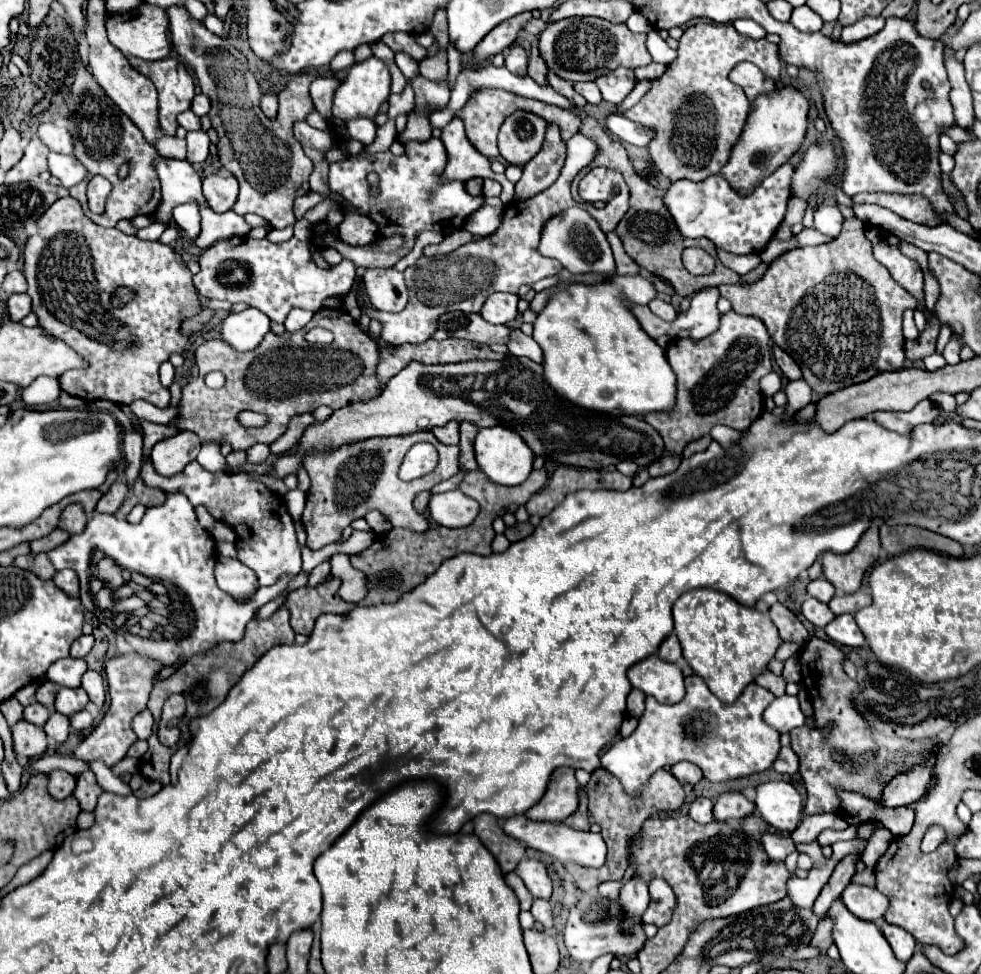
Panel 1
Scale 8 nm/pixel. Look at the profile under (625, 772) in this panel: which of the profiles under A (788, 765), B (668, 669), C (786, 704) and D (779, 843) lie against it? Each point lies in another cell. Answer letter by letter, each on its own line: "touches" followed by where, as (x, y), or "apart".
A: touches (776, 757)
B: touches (670, 703)
C: touches (766, 721)
D: apart

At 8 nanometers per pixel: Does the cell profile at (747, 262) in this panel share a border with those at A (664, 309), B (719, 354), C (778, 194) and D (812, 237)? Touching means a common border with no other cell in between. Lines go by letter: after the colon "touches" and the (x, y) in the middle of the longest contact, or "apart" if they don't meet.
A: apart
B: apart
C: touches (736, 253)
D: apart

